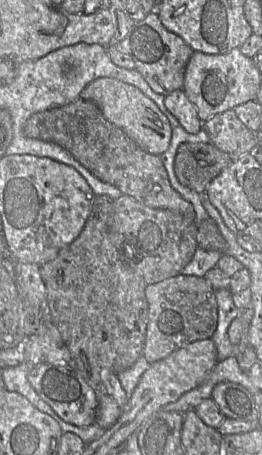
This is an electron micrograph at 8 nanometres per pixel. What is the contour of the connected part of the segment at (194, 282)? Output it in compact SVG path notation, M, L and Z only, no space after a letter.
M178 274L145 288L148 323L142 357L150 364L198 340L211 339L217 328L215 291L203 277Z

